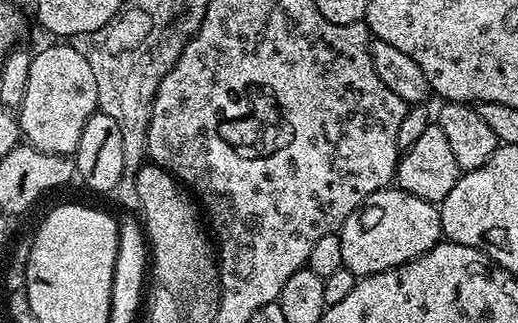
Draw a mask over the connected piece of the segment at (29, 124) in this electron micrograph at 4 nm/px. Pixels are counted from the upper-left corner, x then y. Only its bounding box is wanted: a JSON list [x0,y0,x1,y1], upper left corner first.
[16,45,98,156]

